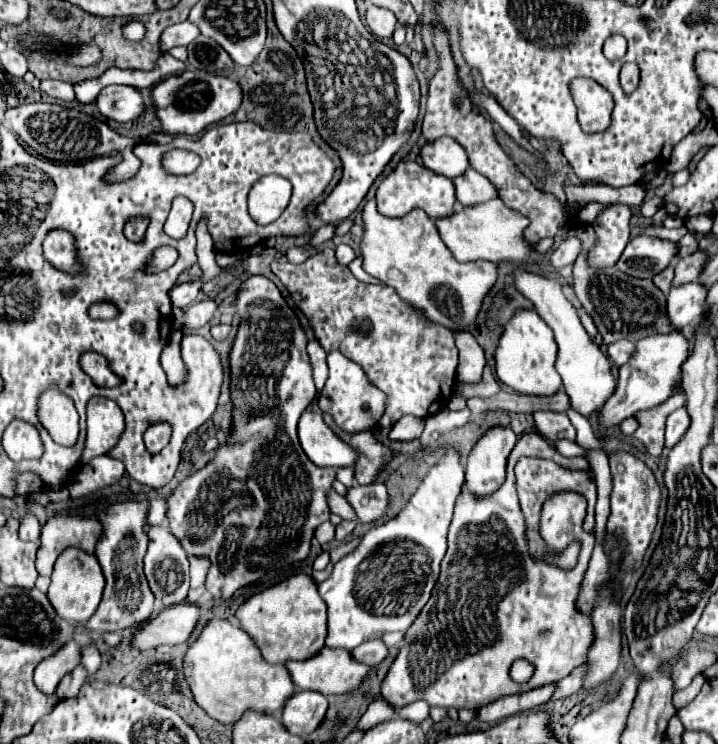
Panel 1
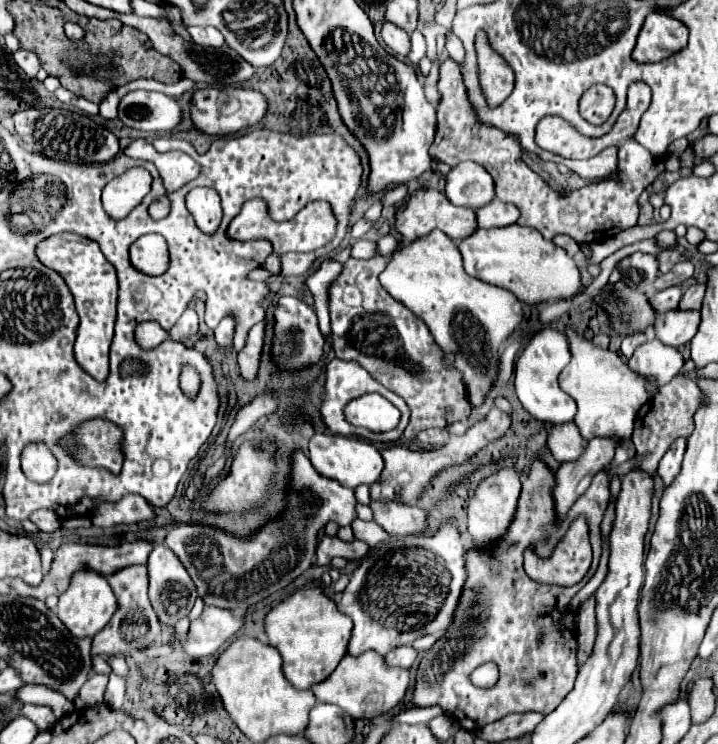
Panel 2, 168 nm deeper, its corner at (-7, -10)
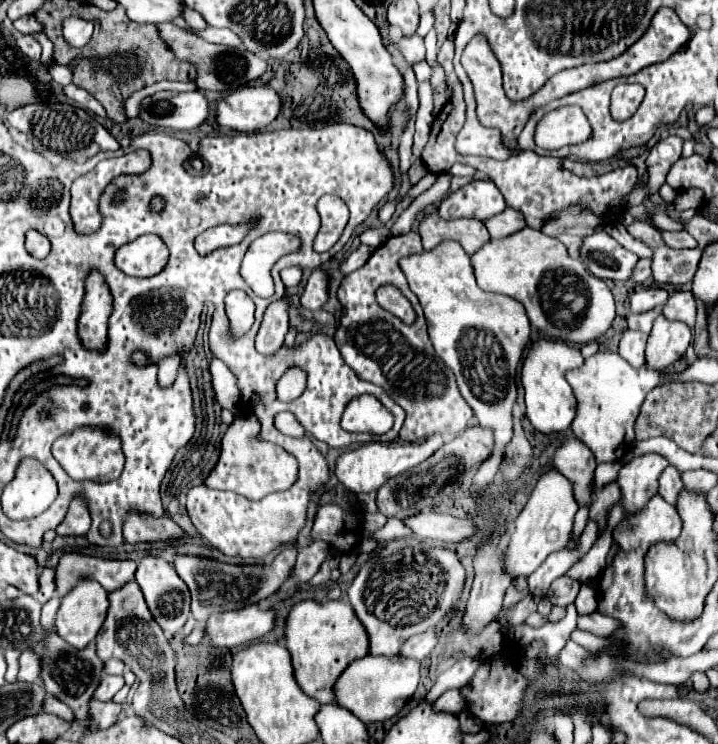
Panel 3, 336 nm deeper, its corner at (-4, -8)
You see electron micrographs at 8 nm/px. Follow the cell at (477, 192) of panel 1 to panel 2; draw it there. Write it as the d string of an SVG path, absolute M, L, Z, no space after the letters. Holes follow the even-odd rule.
M492 199L486 207L476 211L478 217L478 227L506 227L518 221L520 211L510 205L510 203L502 203L498 199Z

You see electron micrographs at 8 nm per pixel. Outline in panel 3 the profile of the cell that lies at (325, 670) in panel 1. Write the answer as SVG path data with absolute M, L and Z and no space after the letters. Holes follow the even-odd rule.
M367 655L353 661L337 679L335 695L337 703L357 715L363 723L381 723L395 717L419 685L421 663L409 657L373 657Z

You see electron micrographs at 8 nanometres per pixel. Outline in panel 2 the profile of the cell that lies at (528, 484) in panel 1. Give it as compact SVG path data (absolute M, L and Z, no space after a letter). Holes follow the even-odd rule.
M578 515L566 535L556 543L556 547L552 549L552 553L548 557L540 557L534 547L530 547L530 551L526 551L524 555L524 567L526 573L530 575L530 579L538 581L538 583L554 583L554 585L562 585L562 587L572 587L574 583L578 583L580 579L588 572L592 562L592 548L590 537L588 537L588 517Z

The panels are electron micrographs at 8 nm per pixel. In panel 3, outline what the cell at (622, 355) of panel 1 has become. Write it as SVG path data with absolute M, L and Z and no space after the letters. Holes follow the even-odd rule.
M659 307L659 309L651 309L651 315L649 315L649 313L631 315L631 317L629 317L629 329L641 329L641 331L649 333L651 323L653 323L653 319L655 319L659 313L661 313L661 307Z

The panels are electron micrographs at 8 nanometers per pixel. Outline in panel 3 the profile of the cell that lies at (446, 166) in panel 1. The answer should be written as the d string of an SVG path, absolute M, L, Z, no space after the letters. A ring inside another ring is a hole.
M471 181L459 191L447 195L447 199L439 207L439 215L443 219L479 219L487 221L493 215L501 213L507 207L501 191L491 181Z

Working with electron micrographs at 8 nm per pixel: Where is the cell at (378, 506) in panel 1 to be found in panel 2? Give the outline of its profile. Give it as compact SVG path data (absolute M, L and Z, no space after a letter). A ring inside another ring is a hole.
M370 501L374 523L378 523L388 535L414 535L424 529L424 511L412 503Z

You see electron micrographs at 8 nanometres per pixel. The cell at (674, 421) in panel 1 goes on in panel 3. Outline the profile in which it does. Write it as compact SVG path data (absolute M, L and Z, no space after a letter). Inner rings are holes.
M669 465L669 467L663 471L661 479L659 479L659 495L661 495L669 505L677 505L677 497L679 497L679 493L681 493L681 489L683 489L683 483L681 483L679 471L677 471L673 465Z

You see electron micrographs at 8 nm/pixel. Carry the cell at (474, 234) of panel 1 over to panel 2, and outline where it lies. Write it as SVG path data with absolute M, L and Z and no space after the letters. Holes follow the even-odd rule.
M514 223L510 227L478 229L474 235L462 239L458 249L462 253L468 275L490 285L504 287L528 305L546 303L556 297L572 297L580 291L580 273L572 257L568 257L564 249L556 247L552 241L546 241L532 227Z

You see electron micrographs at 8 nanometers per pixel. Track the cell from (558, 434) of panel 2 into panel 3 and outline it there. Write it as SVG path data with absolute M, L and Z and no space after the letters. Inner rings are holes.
M567 437L555 453L555 469L573 485L573 495L579 505L591 505L593 471L597 463L593 453L575 437Z

